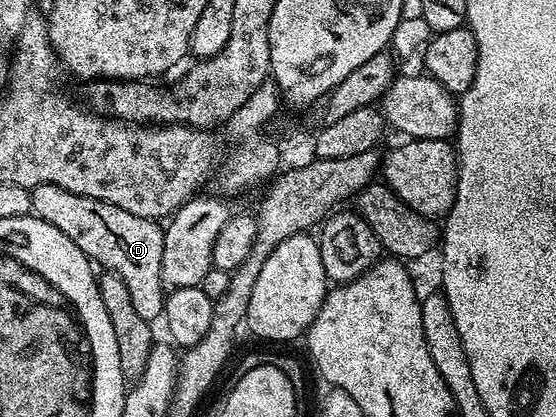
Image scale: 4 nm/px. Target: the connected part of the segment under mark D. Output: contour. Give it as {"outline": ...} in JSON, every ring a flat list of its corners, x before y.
{"outline":[[39,184,30,189,29,195,36,217,47,220,47,224,55,224,63,236,75,240,90,262,120,276,123,284,127,284,127,292,131,292,133,307,143,320,153,324,156,318,158,321,162,317,166,296,161,284,165,232,160,221,123,212,123,208,115,208,115,204,79,196,55,184]]}

